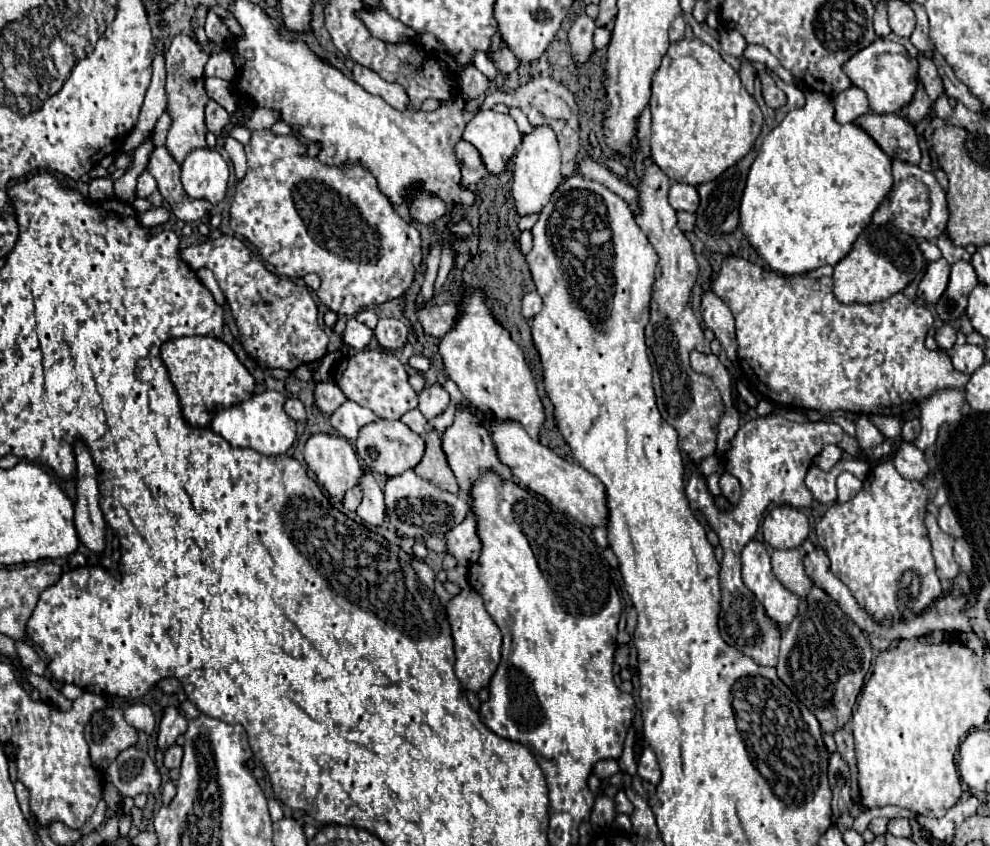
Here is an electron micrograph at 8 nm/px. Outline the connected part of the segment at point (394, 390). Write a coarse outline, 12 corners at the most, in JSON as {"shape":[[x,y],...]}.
{"shape":[[359,351],[333,365],[349,401],[395,421],[417,407],[403,363]]}

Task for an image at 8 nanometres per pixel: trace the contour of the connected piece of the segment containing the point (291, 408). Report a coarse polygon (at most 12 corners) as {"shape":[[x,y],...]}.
{"shape":[[299,399],[285,401],[285,413],[295,421],[305,421],[305,407]]}

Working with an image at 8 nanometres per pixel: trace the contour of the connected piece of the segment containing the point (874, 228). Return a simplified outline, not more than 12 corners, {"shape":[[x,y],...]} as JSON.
{"shape":[[869,225],[835,265],[841,303],[879,303],[923,269],[911,235]]}

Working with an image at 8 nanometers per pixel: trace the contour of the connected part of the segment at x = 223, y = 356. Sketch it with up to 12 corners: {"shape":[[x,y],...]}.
{"shape":[[179,337],[161,359],[183,417],[209,427],[255,379],[215,337]]}

